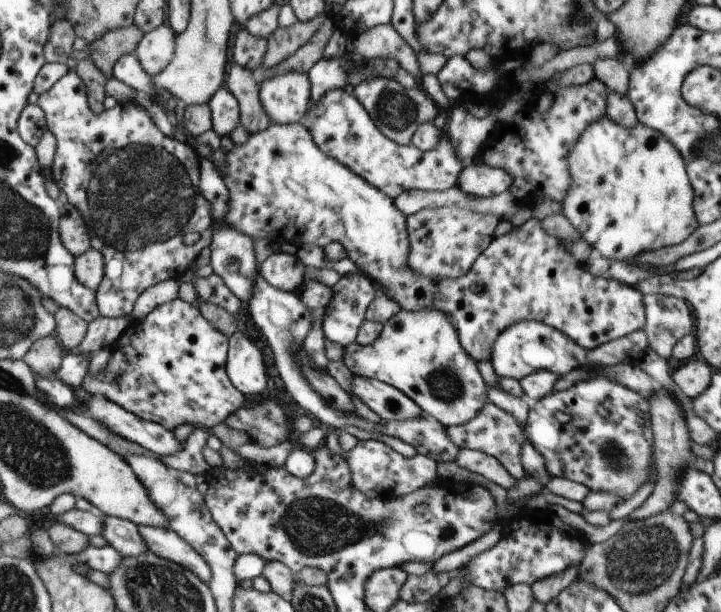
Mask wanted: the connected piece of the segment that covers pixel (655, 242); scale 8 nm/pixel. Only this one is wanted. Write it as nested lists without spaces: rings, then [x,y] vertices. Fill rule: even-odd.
[[[604,116],[584,130],[568,154],[572,188],[562,202],[564,216],[582,239],[608,260],[630,261],[643,252],[676,246],[700,225],[693,210],[694,193],[685,165],[680,151],[657,130],[640,123],[634,128],[620,126]]]

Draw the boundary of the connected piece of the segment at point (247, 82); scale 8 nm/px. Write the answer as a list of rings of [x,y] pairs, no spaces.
[[[232,63],[232,70],[228,71],[228,87],[239,101],[240,121],[249,136],[264,132],[271,125],[268,114],[262,108],[254,78],[253,72],[236,63]]]

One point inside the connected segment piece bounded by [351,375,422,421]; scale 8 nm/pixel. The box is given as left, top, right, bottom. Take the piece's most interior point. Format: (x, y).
(389, 403)

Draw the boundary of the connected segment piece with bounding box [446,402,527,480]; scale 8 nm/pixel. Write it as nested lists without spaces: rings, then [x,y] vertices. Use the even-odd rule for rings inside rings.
[[[488,402],[470,422],[447,426],[446,434],[459,449],[474,449],[492,455],[514,478],[517,480],[526,478],[527,473],[520,456],[522,445],[526,442],[525,430],[522,430],[518,420],[503,408],[498,408],[495,404]]]

